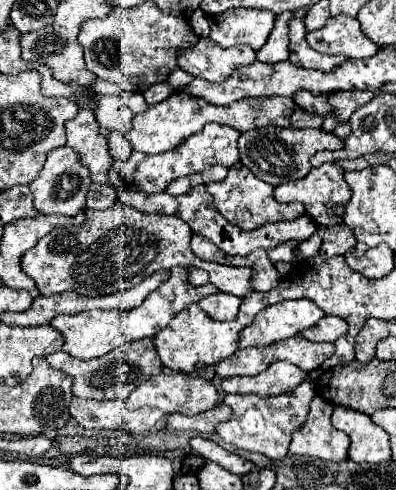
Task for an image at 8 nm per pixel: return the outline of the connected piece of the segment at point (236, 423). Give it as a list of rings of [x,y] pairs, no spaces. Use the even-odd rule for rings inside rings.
[[[310,381],[300,383],[292,397],[286,397],[286,395],[258,397],[258,395],[232,395],[232,393],[228,393],[222,397],[222,401],[232,409],[232,419],[226,423],[220,423],[216,427],[216,433],[226,443],[230,443],[238,449],[262,453],[268,459],[280,461],[288,453],[292,433],[304,425],[306,415],[308,415],[308,403],[314,395],[316,395],[316,391],[314,391],[314,385]]]

